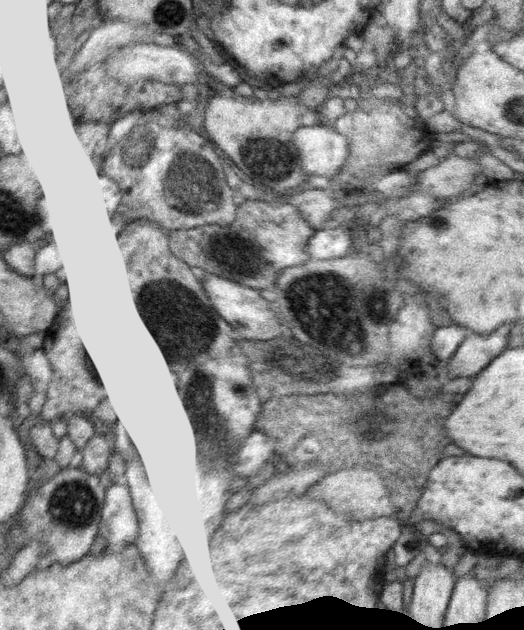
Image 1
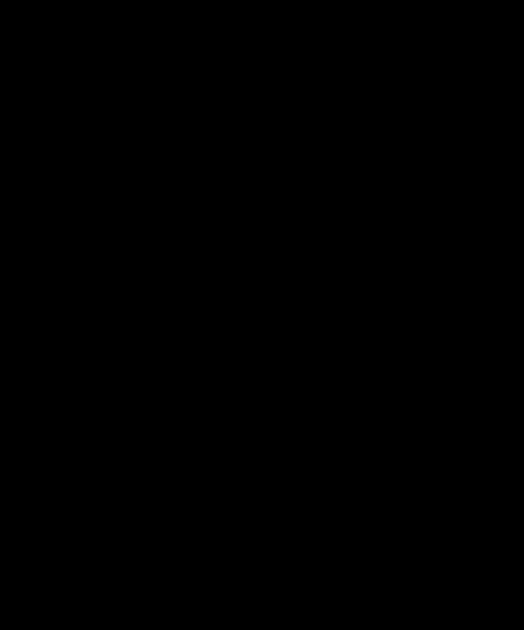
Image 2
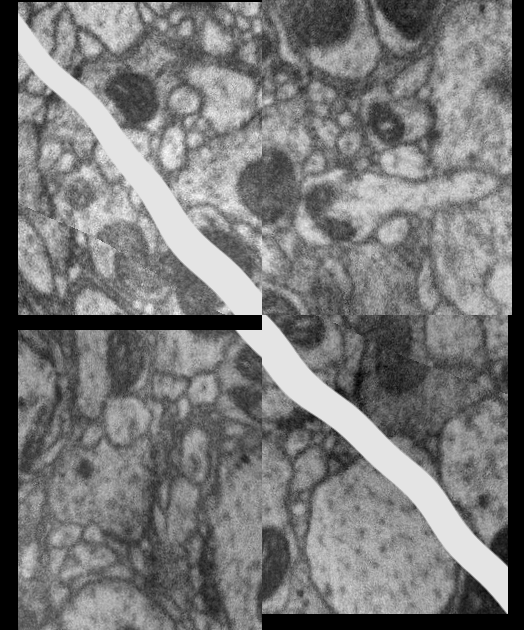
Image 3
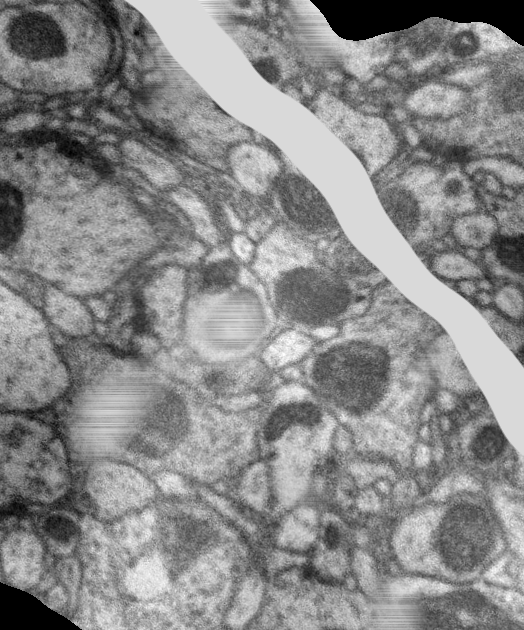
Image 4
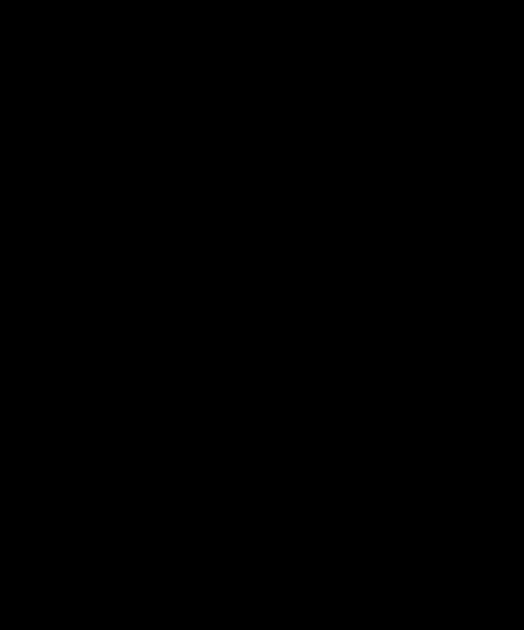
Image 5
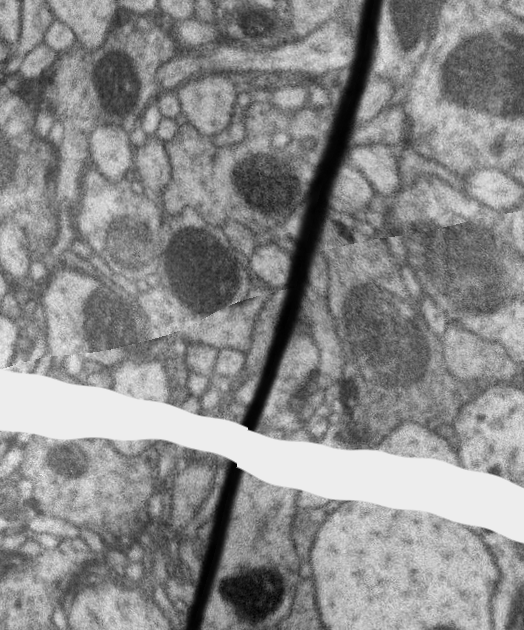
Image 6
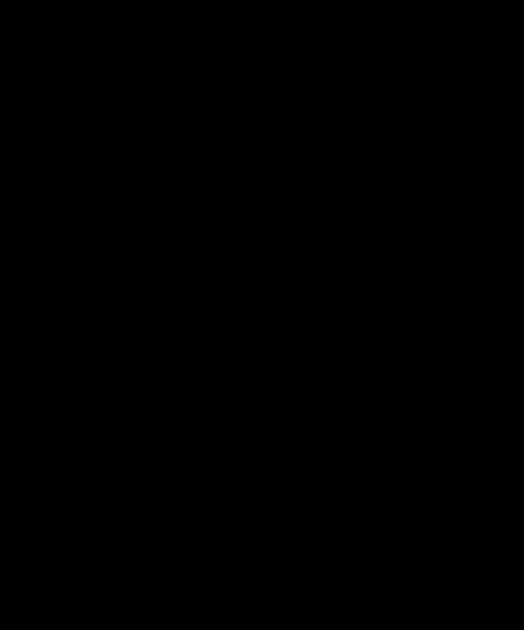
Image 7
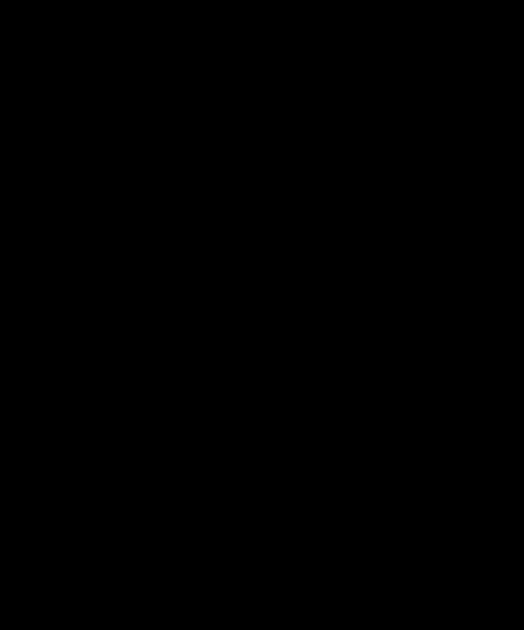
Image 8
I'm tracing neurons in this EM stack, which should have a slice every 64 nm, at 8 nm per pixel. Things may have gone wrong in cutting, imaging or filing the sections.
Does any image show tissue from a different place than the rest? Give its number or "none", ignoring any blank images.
none

